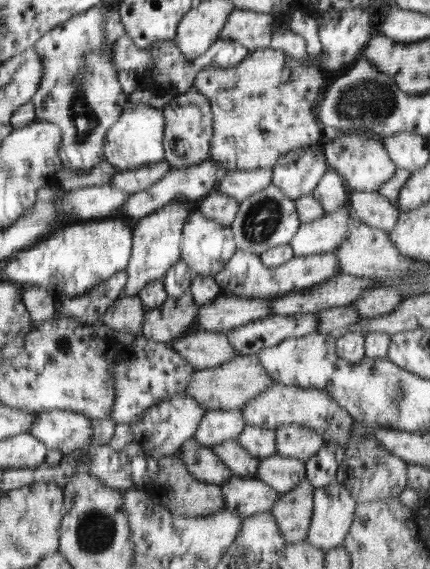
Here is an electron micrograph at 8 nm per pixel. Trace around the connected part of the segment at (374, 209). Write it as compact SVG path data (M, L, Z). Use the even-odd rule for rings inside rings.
M350 191L349 210L365 224L387 232L393 231L399 208L378 191Z

